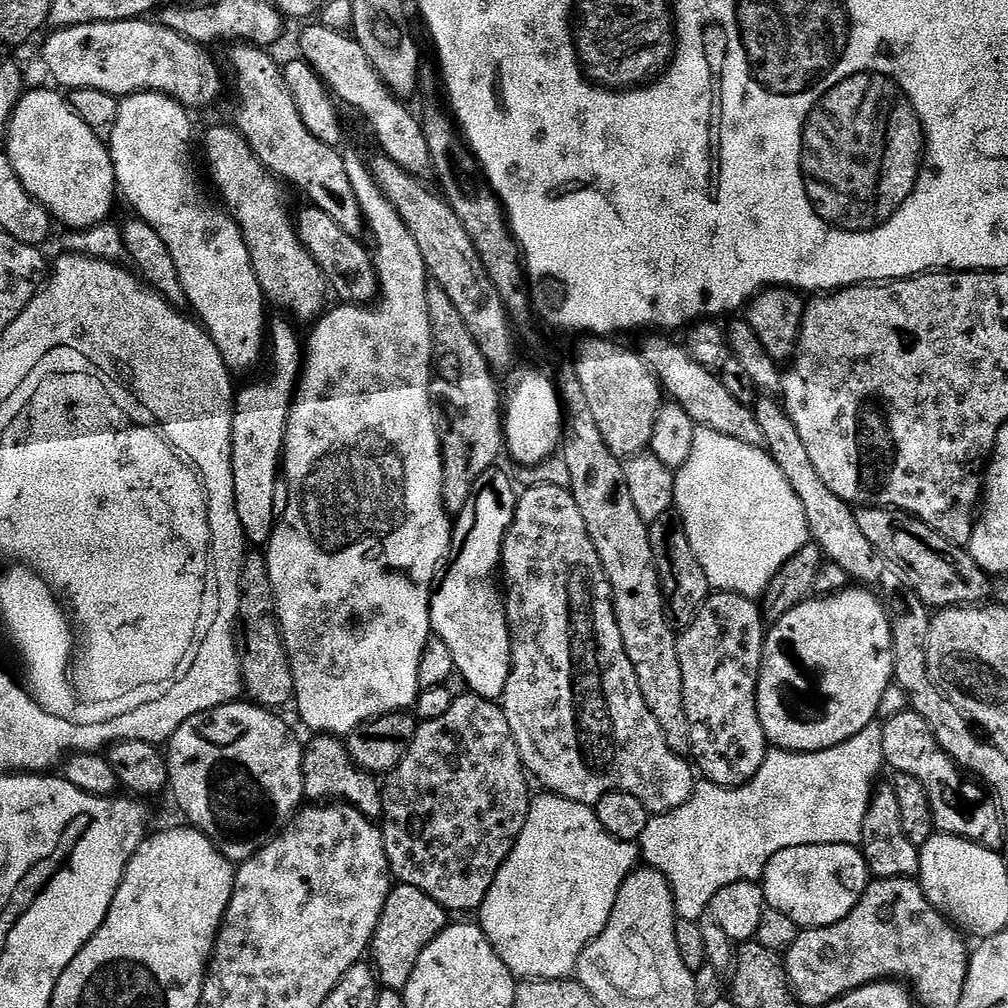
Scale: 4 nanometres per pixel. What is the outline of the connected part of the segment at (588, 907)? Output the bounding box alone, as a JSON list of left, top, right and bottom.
[478,794,642,982]

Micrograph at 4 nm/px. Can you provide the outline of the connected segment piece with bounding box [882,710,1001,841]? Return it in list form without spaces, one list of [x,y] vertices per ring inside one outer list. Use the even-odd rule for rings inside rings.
[[[911,710],[899,712],[894,718],[883,721],[882,750],[884,751],[885,765],[896,772],[910,774],[926,786],[926,794],[930,798],[932,820],[941,833],[949,836],[966,836],[970,840],[979,841],[984,828],[1001,827],[1000,809],[995,803],[987,802],[977,812],[959,812],[952,803],[956,800],[956,783],[962,775],[961,769],[955,760],[945,752],[936,741],[936,733],[932,725],[924,717]]]

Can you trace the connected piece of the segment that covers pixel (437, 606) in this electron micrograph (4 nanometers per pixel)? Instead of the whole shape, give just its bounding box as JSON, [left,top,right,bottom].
[428,466,518,701]

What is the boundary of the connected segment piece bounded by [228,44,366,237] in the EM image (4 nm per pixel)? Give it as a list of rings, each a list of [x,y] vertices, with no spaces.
[[[238,44],[231,49],[228,56],[228,64],[237,72],[236,76],[236,96],[240,101],[236,104],[236,121],[234,127],[239,132],[240,137],[250,146],[250,150],[262,162],[262,166],[271,172],[277,180],[293,184],[296,188],[301,188],[309,196],[311,203],[317,208],[326,210],[346,234],[354,237],[361,235],[365,231],[366,225],[364,215],[358,206],[358,198],[354,194],[354,186],[350,186],[350,174],[346,174],[346,162],[341,153],[336,153],[337,149],[333,145],[322,142],[306,130],[306,124],[302,122],[302,116],[298,114],[298,106],[294,106],[294,96],[290,94],[290,86],[286,86],[286,78],[281,65],[276,65],[276,60],[271,55],[271,51],[262,48],[253,48],[251,44]]]

